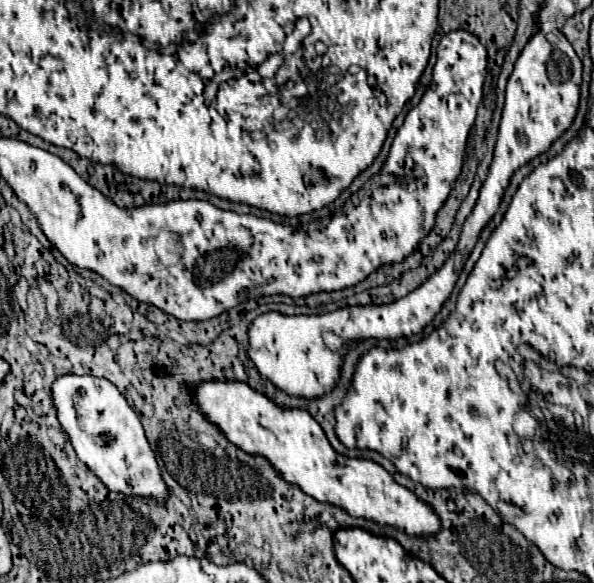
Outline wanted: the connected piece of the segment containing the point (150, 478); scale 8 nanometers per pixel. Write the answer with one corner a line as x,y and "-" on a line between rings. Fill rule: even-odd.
64,375
54,381
52,395
58,419
80,461
84,461
110,491
154,497
160,503
166,501
168,489
162,481
154,451
146,441
142,423
116,385
92,375

